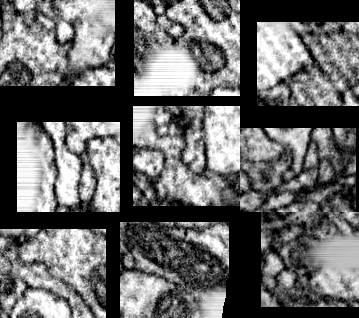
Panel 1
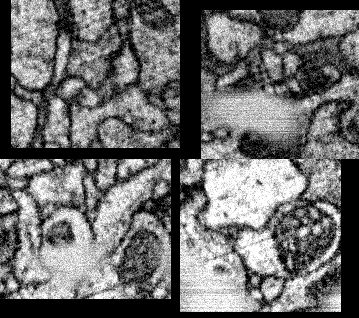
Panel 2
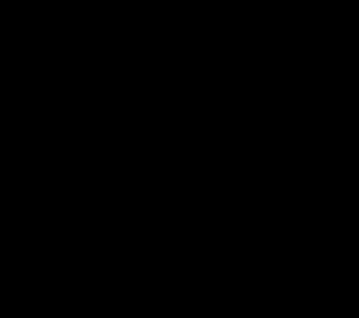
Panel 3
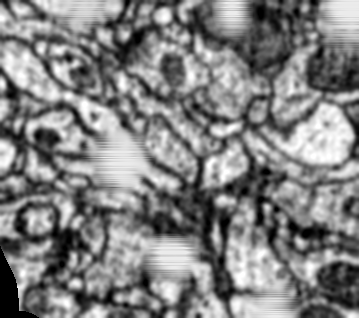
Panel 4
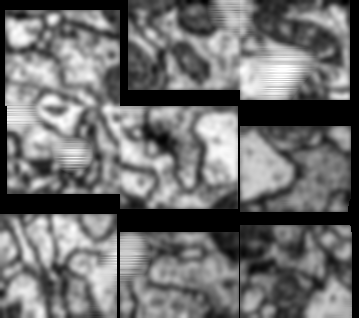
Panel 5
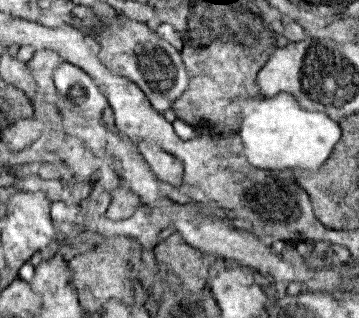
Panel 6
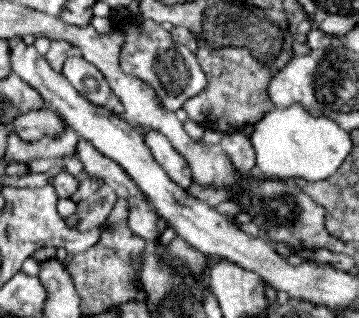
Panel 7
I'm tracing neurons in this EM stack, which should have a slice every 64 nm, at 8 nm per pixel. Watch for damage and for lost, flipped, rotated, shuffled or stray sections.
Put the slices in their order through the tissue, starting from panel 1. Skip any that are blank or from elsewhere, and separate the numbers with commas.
1, 5, 2, 6, 7, 4

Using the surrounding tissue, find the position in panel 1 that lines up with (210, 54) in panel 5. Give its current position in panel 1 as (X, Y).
(221, 46)

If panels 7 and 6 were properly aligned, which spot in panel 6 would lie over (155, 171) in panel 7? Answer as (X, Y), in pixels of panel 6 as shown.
(147, 171)

